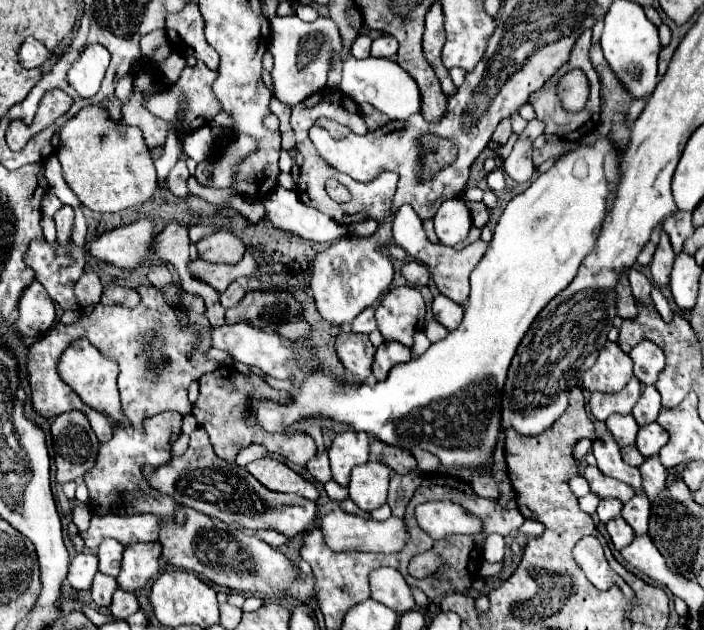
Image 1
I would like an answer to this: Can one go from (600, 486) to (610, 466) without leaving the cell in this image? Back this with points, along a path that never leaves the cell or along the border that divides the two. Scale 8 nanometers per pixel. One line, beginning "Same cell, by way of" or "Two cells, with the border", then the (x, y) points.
Two cells, with the border (596, 465), (606, 477), (624, 482), (626, 485), (631, 486), (636, 493)

